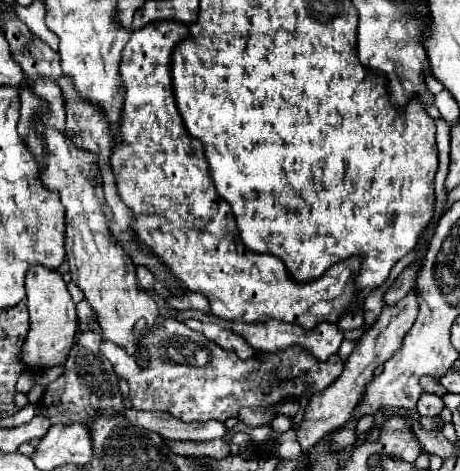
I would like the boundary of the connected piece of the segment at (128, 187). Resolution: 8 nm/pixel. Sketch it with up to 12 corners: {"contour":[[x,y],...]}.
{"contour":[[187,26],[123,48],[117,190],[211,312],[313,330],[359,306],[351,256],[311,282],[251,252],[169,78]]}

